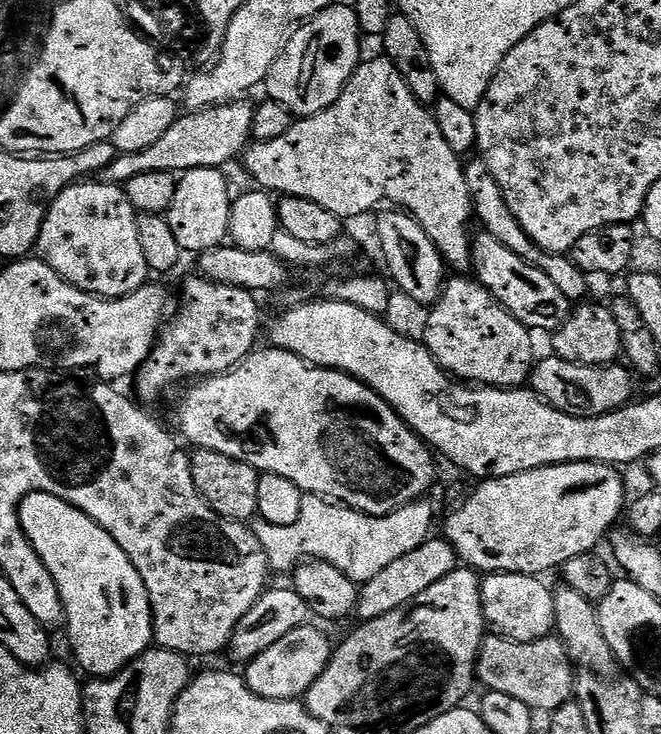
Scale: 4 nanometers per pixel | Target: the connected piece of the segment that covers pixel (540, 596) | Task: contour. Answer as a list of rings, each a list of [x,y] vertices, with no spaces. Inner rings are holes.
[[[498,572],[483,577],[480,585],[480,601],[484,607],[485,625],[495,635],[506,640],[514,640],[518,644],[541,640],[544,636],[553,635],[556,626],[556,602],[553,589],[543,584],[540,576],[523,576],[517,572]]]

